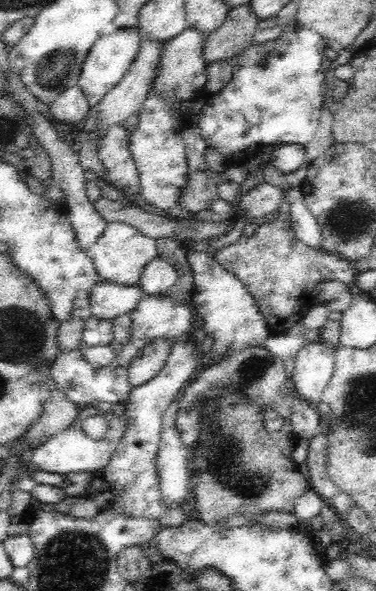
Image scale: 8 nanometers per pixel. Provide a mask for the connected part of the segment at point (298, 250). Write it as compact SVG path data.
M276 217L259 225L252 236L242 235L237 242L220 248L212 256L244 282L272 333L282 333L306 316L314 307L313 289L316 284L337 280L353 287L357 277L353 260L298 241L290 222Z

